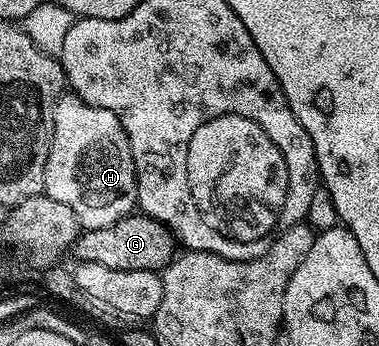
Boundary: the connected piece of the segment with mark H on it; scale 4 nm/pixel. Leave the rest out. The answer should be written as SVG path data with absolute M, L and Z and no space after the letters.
M70 92L60 97L53 112L53 140L45 164L43 193L53 200L61 200L61 204L69 204L84 231L113 225L136 209L133 152L125 128L121 128L121 120L117 120L113 112L97 108Z

